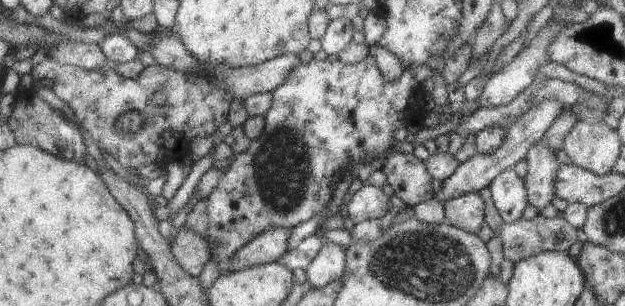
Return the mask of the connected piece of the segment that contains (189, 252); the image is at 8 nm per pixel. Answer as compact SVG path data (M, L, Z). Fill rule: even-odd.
M186 224L181 227L172 246L179 263L196 278L201 277L207 263L214 257L214 251L206 236Z

